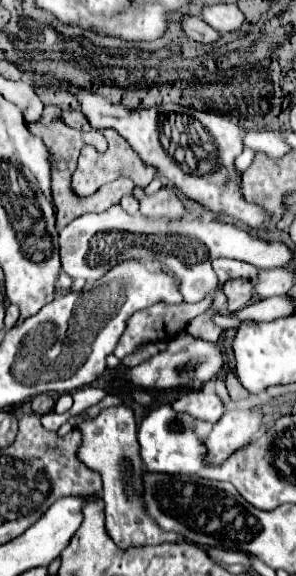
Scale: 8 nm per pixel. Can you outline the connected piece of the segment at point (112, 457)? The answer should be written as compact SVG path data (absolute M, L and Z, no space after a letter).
M127 404L111 406L101 410L101 414L95 420L85 420L79 424L79 430L83 434L83 442L79 444L77 458L87 468L101 474L103 490L101 498L105 502L105 516L107 516L107 532L113 538L113 542L127 550L127 548L143 548L149 544L163 544L163 542L179 542L179 534L163 532L159 526L155 526L155 520L147 516L143 506L143 460L139 456L139 442L137 436L137 424L133 422L133 408Z

